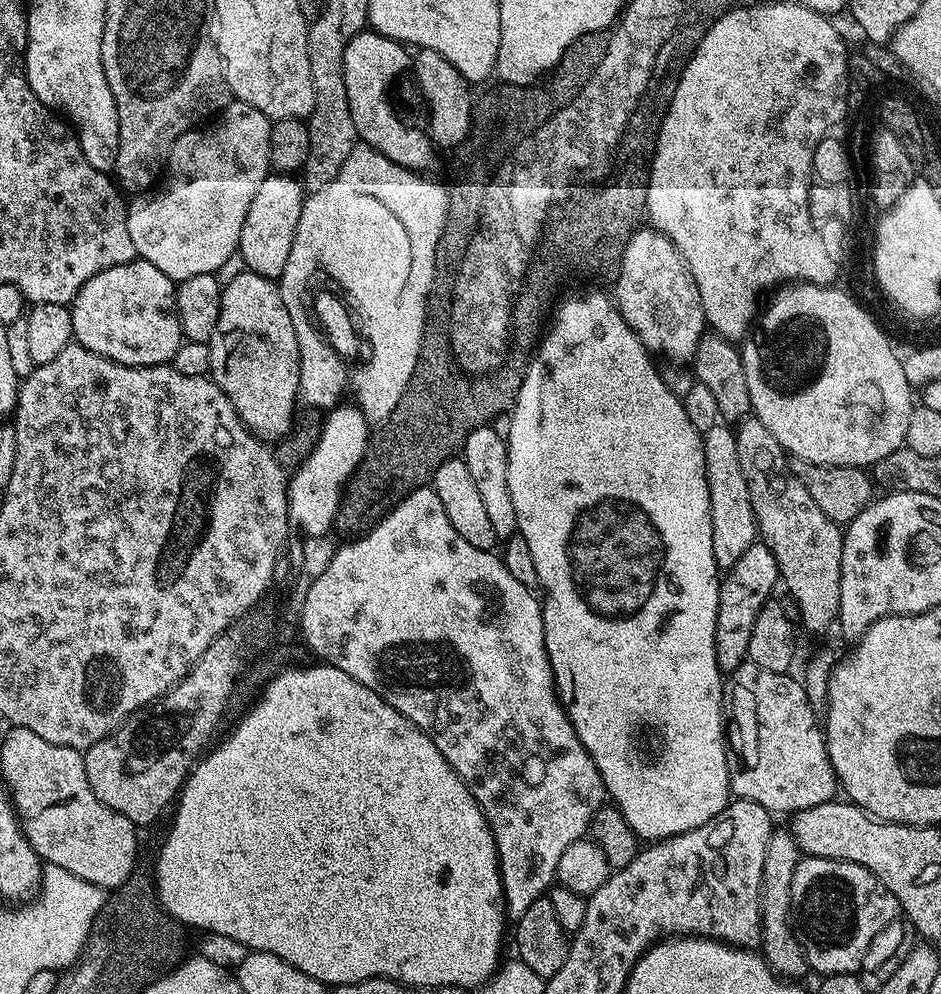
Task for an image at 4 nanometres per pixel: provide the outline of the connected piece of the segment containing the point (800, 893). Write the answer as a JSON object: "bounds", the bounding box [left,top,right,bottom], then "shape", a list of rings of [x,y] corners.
{"bounds":[790,856,901,977],"shape":[[[804,856],[790,884],[791,915],[811,971],[824,977],[859,973],[862,958],[878,930],[890,926],[901,915],[900,903],[870,870],[845,860]]]}

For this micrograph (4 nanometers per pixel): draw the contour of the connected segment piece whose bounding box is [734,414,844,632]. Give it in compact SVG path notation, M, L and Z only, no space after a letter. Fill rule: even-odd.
M755 414L739 421L734 428L738 442L738 463L742 465L742 475L746 478L746 487L750 490L750 506L754 506L754 518L759 539L774 554L780 570L780 579L787 595L792 596L801 611L799 623L808 632L824 632L837 623L840 615L840 567L842 566L842 546L844 532L841 525L834 523L810 498L810 490L794 474L792 462L784 447L770 434L766 426Z

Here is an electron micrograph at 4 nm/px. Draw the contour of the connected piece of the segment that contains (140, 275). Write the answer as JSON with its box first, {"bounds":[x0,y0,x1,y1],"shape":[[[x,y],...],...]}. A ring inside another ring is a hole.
{"bounds":[72,259,182,368],"shape":[[[142,259],[102,270],[72,299],[72,334],[75,343],[99,356],[135,368],[171,364],[182,343],[176,313],[176,284],[158,266]]]}

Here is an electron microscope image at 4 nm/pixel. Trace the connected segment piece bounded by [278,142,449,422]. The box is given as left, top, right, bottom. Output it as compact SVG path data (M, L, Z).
M360 142L354 150L350 150L350 158L346 158L342 170L338 170L338 175L327 186L305 195L302 214L298 218L298 230L294 230L294 246L290 246L290 258L286 258L286 270L282 270L278 287L282 302L286 302L286 310L290 314L298 342L299 399L307 407L321 410L337 407L341 403L340 395L348 384L348 372L340 361L341 353L328 352L328 348L316 340L316 332L308 332L308 316L304 316L304 300L300 300L300 296L304 296L304 276L308 276L316 264L324 264L324 268L328 268L328 272L332 272L332 276L336 276L336 280L340 280L340 284L344 284L344 288L356 296L356 304L364 304L360 312L376 312L377 352L352 376L355 407L360 409L365 420L383 422L388 419L394 406L398 406L416 369L420 347L424 344L424 324L428 320L436 251L448 217L449 189L428 178L410 168L398 166L398 162L390 162L386 154Z

